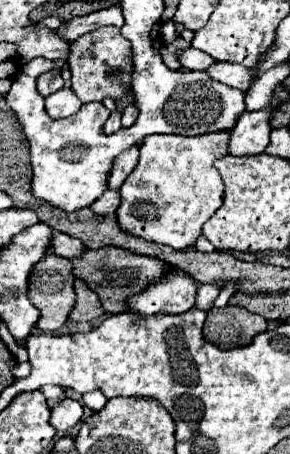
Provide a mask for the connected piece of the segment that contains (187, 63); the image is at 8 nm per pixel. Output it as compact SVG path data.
M190 47L190 49L184 49L184 51L180 53L180 63L182 63L182 69L184 69L184 71L190 71L190 69L206 71L206 69L214 63L214 59L212 59L208 53Z

